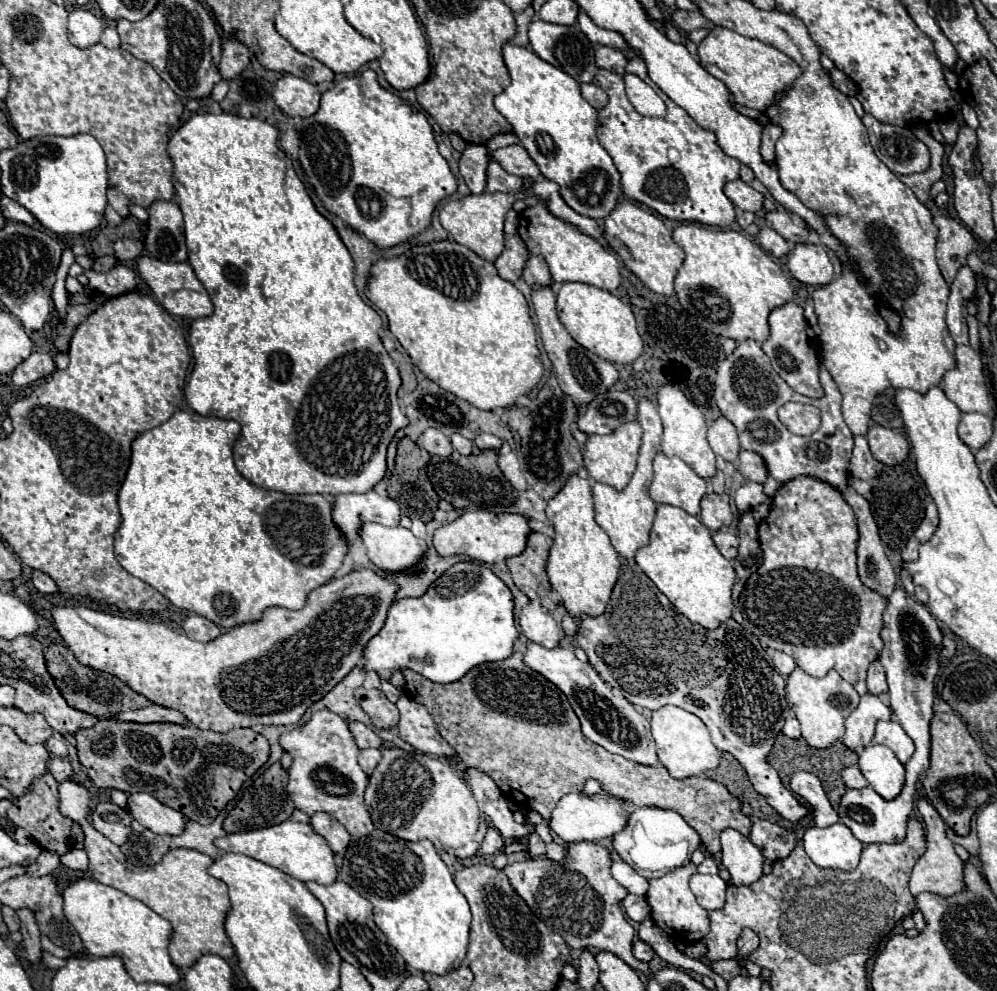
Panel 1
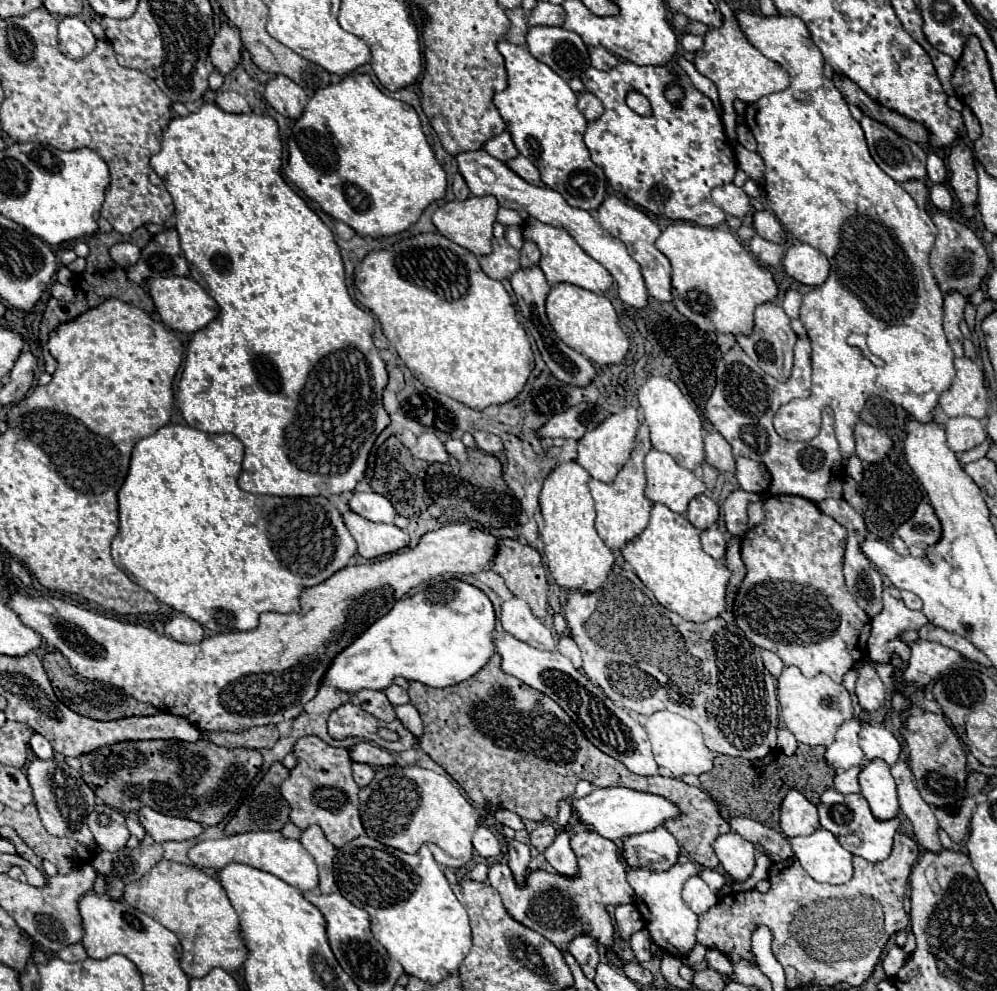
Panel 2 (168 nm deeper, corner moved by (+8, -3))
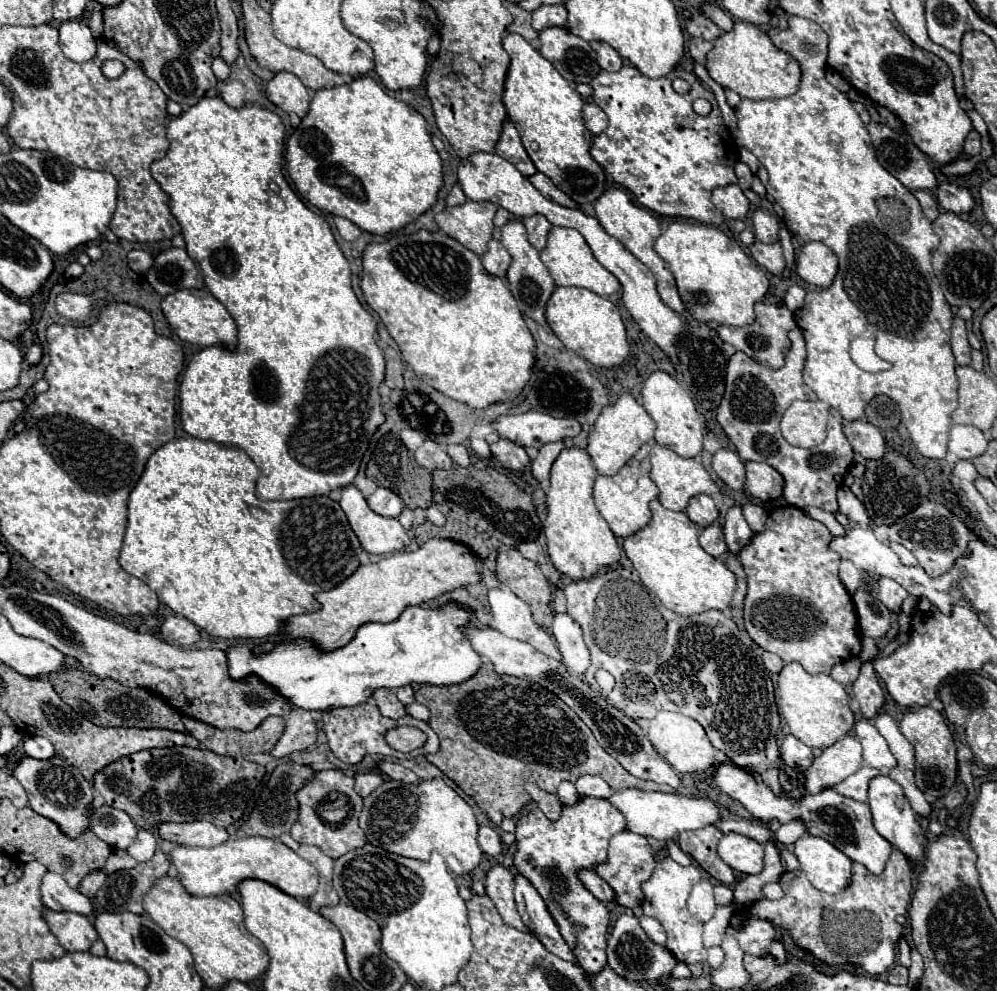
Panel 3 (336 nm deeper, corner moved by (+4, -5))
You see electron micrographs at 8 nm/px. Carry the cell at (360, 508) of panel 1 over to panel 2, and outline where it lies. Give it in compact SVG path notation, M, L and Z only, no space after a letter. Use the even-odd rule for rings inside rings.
M374 491L372 493L354 493L348 507L356 511L358 515L362 515L364 519L374 521L374 523L392 523L396 517L392 503Z

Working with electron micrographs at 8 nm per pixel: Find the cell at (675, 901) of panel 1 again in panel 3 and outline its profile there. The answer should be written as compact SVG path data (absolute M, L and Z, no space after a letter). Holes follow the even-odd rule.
M664 857L654 875L642 885L644 891L644 915L650 915L654 919L658 919L666 933L668 933L668 943L666 949L670 953L674 953L674 957L686 965L690 963L704 963L706 961L706 947L702 945L702 923L690 915L688 907L686 907L686 899L692 891L692 887L700 881L700 867L698 865L688 865L682 867L678 865L674 859Z

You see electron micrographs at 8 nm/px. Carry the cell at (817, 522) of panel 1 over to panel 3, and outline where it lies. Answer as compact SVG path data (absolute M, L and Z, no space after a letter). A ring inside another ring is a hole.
M778 507L768 515L766 529L756 533L740 551L740 563L748 577L748 593L744 601L744 621L748 635L770 653L776 653L784 663L796 661L808 673L830 673L836 663L858 657L860 653L860 631L858 615L852 597L838 579L840 555L830 551L830 531L820 523L810 519L804 511L796 507Z

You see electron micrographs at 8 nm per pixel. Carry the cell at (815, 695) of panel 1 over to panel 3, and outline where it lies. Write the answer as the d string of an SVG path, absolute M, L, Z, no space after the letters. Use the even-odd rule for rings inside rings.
M786 663L776 683L776 705L794 737L814 749L826 749L854 727L850 697L830 675L810 675L800 663Z

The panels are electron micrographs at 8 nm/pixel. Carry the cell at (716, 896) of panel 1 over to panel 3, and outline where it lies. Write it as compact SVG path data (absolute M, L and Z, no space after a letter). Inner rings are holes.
M700 881L688 899L688 909L690 913L700 921L706 923L712 919L716 903L714 903L714 893L712 893L712 883L710 881Z

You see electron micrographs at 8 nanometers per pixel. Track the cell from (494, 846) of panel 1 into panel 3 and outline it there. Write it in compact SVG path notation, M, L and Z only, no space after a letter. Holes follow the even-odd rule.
M482 825L480 831L478 831L478 845L484 853L488 855L498 855L502 851L502 841L500 841L500 835L496 833L494 827L490 825Z

